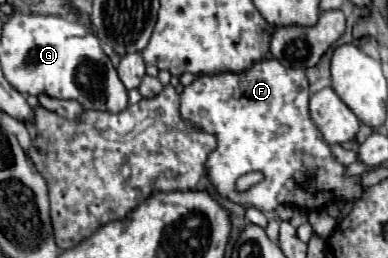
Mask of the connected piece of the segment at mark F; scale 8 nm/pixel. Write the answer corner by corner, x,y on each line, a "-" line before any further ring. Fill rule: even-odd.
273,58
255,62
245,74
225,72
217,76
199,76
199,80
185,86
185,90
181,92
181,116
205,132
217,134
219,146
215,148
215,152
209,154
207,168
215,184
215,190
233,202
239,204
251,202
263,212
271,212
279,204
289,204
295,208
307,206
319,210
335,198
355,200
361,196
363,188
359,186
359,176
347,178
343,174
345,166
333,158
329,144
321,140
309,116
309,82
301,68
287,68
-
253,170
263,172
265,178
259,184
251,186
249,190
239,192
235,188
237,178

